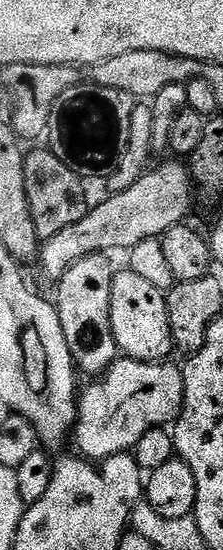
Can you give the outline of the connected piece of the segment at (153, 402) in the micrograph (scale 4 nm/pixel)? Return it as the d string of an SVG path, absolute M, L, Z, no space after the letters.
M120 357L115 363L111 363L99 378L89 382L92 384L85 391L83 388L79 392L75 430L88 431L86 455L89 460L99 461L109 459L111 455L131 452L151 427L164 427L175 420L181 405L184 404L184 372L179 366L171 367L170 364L168 361L143 363L137 359Z

